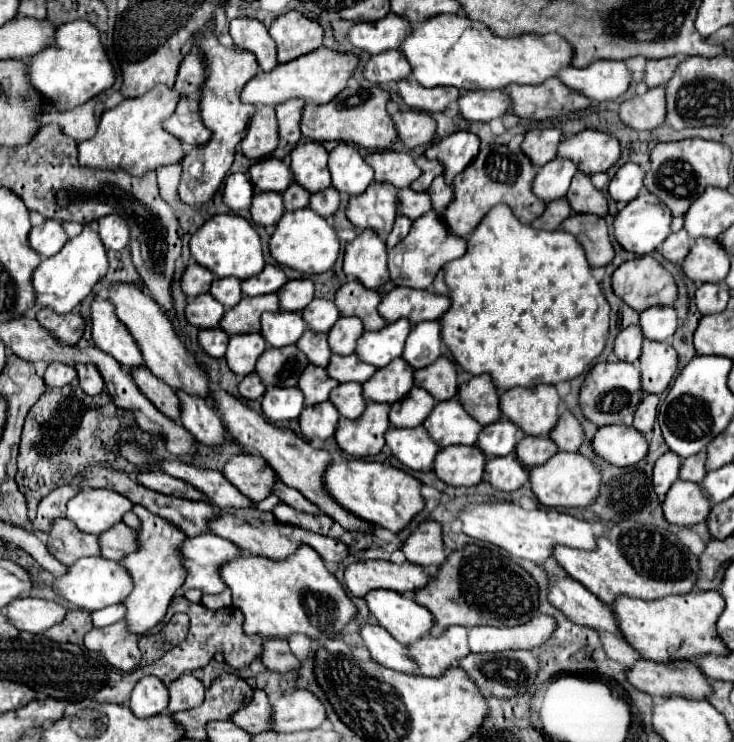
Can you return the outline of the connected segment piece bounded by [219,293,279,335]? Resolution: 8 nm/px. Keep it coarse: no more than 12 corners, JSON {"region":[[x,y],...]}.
{"region":[[275,293],[243,297],[219,325],[227,335],[259,333],[261,315],[279,311]]}

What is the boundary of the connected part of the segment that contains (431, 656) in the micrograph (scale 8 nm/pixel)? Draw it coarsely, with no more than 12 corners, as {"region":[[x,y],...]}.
{"region":[[467,629],[411,643],[409,659],[425,677],[469,655]]}

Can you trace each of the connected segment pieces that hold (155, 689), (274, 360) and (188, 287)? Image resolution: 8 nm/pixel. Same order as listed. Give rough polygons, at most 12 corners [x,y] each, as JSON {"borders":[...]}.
{"borders":[[[153,675],[137,681],[129,707],[137,717],[167,711],[167,687]],[[295,345],[257,361],[265,385],[295,387],[309,361]],[[199,263],[183,273],[181,289],[187,297],[209,293],[215,275]]]}

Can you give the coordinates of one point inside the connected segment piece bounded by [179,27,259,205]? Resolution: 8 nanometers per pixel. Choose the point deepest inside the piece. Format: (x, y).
(228, 68)

